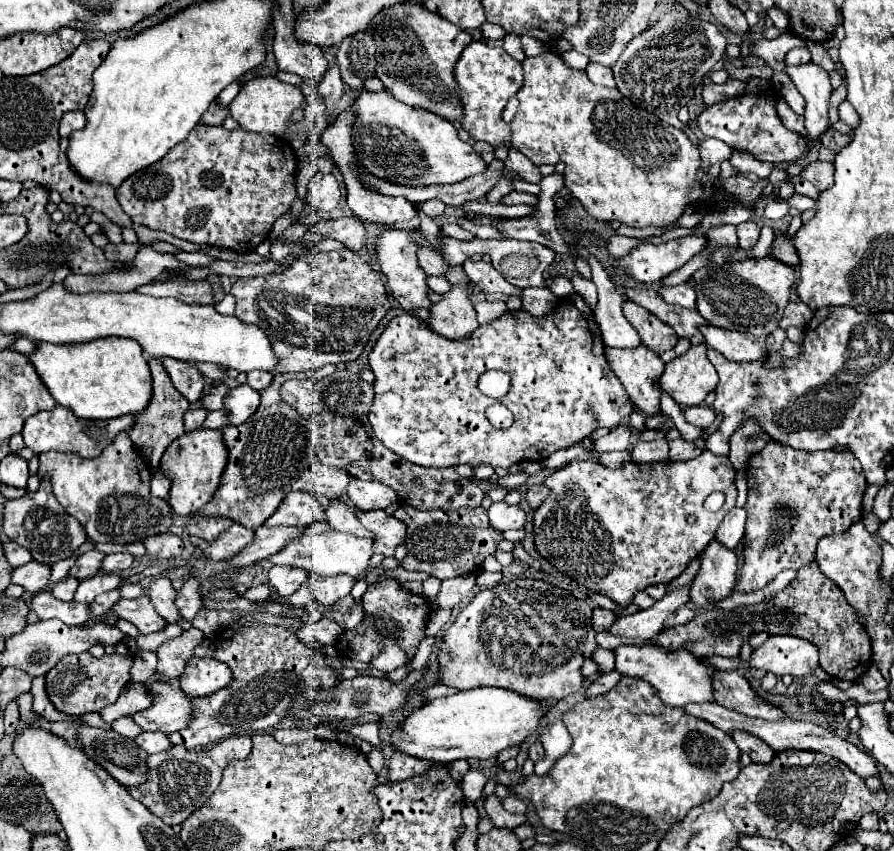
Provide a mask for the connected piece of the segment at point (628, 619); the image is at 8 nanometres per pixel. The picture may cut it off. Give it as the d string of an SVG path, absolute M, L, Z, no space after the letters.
M689 585L667 593L661 601L657 601L653 607L639 611L635 615L619 617L619 621L613 625L611 633L619 637L643 637L651 639L663 629L663 621L683 603L689 601Z

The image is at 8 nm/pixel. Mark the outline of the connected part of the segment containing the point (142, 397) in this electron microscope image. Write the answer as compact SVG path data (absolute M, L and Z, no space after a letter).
M103 337L89 343L71 343L71 345L37 343L37 351L29 355L29 359L35 365L49 393L55 397L55 401L63 407L69 407L75 413L75 417L83 417L83 419L113 419L123 415L137 417L151 401L153 385L151 385L149 363L143 357L141 345L137 345L133 339Z

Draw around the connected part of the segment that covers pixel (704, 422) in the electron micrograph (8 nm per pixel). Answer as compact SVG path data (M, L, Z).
M703 405L687 407L683 411L683 415L691 425L697 425L697 427L709 427L715 421L715 411L709 407L703 407Z

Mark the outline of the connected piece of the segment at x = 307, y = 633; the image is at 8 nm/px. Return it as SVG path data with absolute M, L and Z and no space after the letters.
M323 619L317 623L305 623L305 627L297 633L297 637L303 643L331 643L337 641L339 635L343 633L343 629L339 629L339 625L335 621Z

